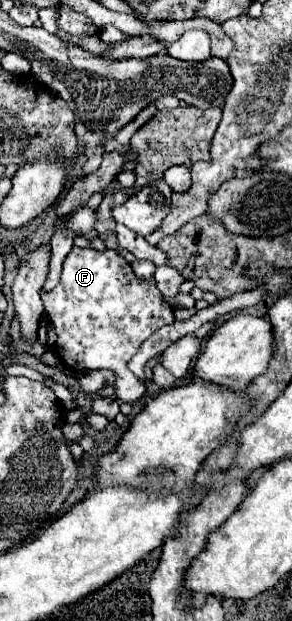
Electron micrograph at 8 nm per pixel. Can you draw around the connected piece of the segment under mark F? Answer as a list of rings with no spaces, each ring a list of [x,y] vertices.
[[[75,246],[63,262],[61,282],[43,296],[45,314],[57,334],[55,352],[63,364],[77,372],[111,368],[117,374],[115,386],[121,390],[121,402],[137,402],[145,394],[145,386],[129,372],[127,362],[153,332],[175,322],[173,308],[157,290],[155,278],[137,278],[129,262],[115,250],[95,252]]]

